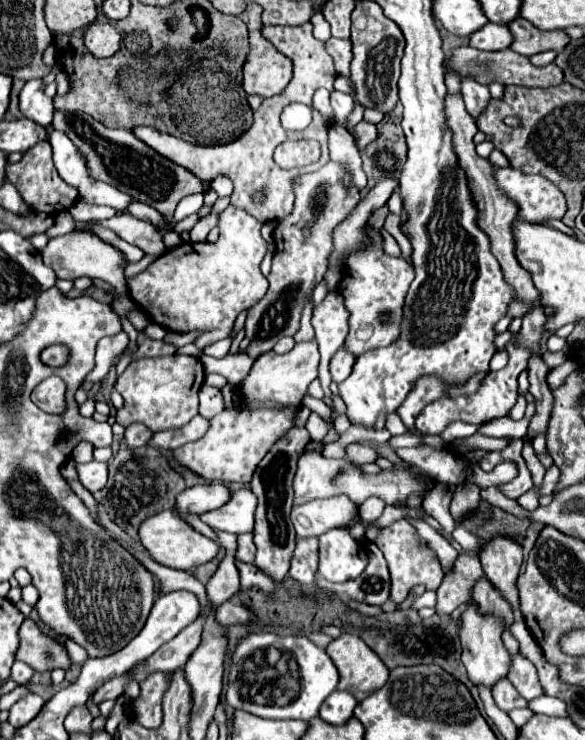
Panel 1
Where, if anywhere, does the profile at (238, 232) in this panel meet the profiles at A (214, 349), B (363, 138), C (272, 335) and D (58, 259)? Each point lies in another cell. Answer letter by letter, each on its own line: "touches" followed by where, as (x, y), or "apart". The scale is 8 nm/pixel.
A: touches (215, 341)
B: apart
C: touches (264, 292)
D: touches (129, 295)

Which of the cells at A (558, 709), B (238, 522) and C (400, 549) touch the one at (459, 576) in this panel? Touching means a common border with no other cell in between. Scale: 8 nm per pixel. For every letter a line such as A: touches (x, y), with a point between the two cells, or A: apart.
A: apart
B: apart
C: touches (440, 582)

